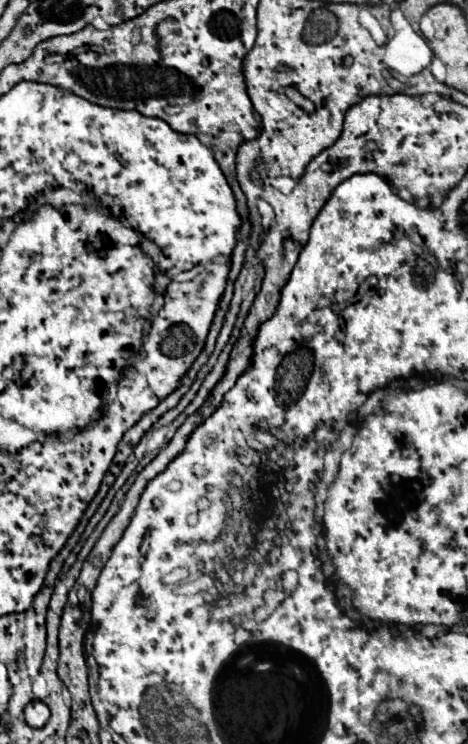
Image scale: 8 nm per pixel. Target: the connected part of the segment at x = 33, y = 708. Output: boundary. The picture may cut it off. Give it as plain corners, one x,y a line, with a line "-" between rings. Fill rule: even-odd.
34,700
30,702
26,708
24,708
24,716
26,716
26,724
32,726
32,728
40,728
48,722
50,718
50,708
40,702
40,700

